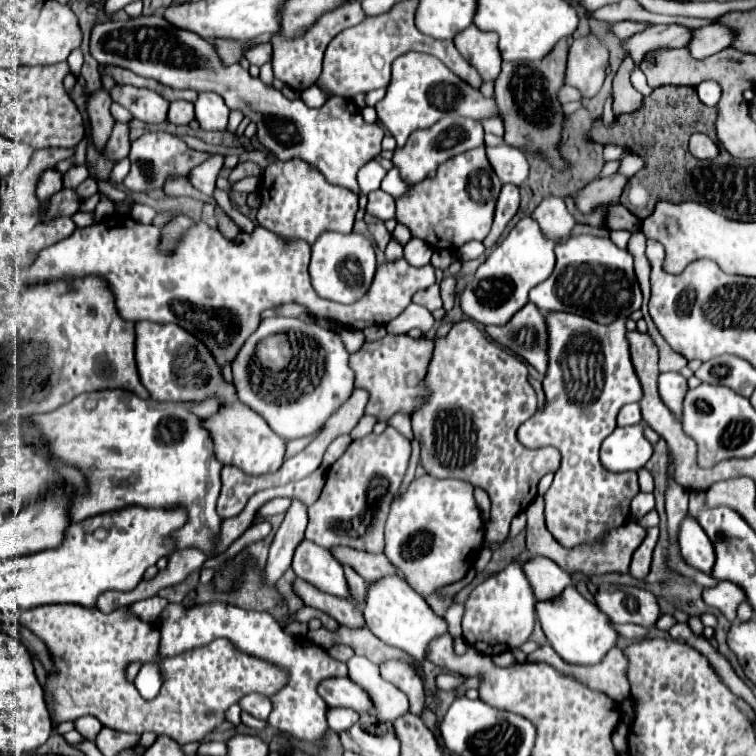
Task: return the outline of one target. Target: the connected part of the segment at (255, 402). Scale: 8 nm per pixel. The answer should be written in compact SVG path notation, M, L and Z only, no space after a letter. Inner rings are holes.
M263 318L259 328L247 338L243 348L233 360L233 384L237 388L237 398L265 418L269 428L281 436L285 442L315 434L331 414L335 414L353 392L353 370L347 366L349 354L339 338L339 334L319 328L315 322L299 318ZM285 332L291 338L295 358L281 372L265 372L251 368L255 346L265 336Z

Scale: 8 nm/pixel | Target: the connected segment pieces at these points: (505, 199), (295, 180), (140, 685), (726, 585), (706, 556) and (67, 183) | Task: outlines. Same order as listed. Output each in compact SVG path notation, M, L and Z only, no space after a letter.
M505 184L503 190L501 190L501 196L497 200L497 210L495 210L495 220L493 220L493 228L491 232L487 234L487 238L483 240L485 248L491 248L501 232L505 230L505 226L509 224L509 220L515 216L519 208L519 188L517 186L511 186L511 184Z
M273 158L273 162L265 168L259 194L263 198L263 204L257 212L259 226L281 234L287 240L303 238L309 244L313 244L323 232L329 230L349 234L353 230L355 212L359 208L359 196L355 192L327 182L315 166L303 160L281 162Z
M151 660L151 662L145 662L143 668L139 670L137 678L135 678L135 688L139 690L139 694L147 700L155 698L159 694L159 688L161 688L163 680L159 671L159 660Z
M723 580L723 582L717 582L717 586L713 586L713 588L705 588L703 590L703 600L709 606L721 610L727 616L727 620L733 622L735 616L737 616L737 606L741 602L745 602L747 596L745 596L743 588L739 588L737 584L729 582L729 580Z
M689 516L683 520L681 530L679 530L679 550L681 550L683 560L689 566L705 574L711 574L713 564L715 564L713 544L709 536L705 534L705 530L699 526L699 522Z
M73 166L73 168L63 176L63 186L75 190L87 176L89 176L89 174L87 174L87 168L85 168L85 166Z

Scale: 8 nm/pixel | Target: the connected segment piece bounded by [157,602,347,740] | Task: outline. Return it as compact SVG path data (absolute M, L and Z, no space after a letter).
M211 602L211 604L201 604L201 606L189 606L189 608L185 608L183 604L169 604L163 610L163 614L159 616L157 626L159 626L159 632L161 632L161 640L159 640L159 658L161 660L171 658L171 656L177 656L177 654L183 654L185 650L191 650L191 648L205 646L205 644L213 642L215 638L229 638L239 650L243 650L247 654L253 654L257 658L275 662L277 666L285 668L289 672L289 682L287 682L287 686L283 690L279 690L275 696L271 696L273 712L271 712L271 716L269 716L267 722L271 726L275 726L277 730L285 732L285 734L291 734L295 738L301 738L301 740L321 740L321 736L327 730L327 718L325 718L327 704L323 702L323 698L319 698L317 684L323 678L347 676L347 666L343 662L339 662L339 660L333 660L321 646L315 646L313 642L307 642L303 638L295 638L295 636L285 634L283 628L275 622L275 618L271 614L267 614L267 612L241 610L237 606L223 604L223 602Z

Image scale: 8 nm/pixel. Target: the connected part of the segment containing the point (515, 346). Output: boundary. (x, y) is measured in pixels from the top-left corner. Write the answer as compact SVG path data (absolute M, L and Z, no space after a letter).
M533 302L523 306L523 310L519 310L519 314L515 314L505 326L487 326L485 332L493 342L515 352L545 376L549 364L549 334L545 314Z

